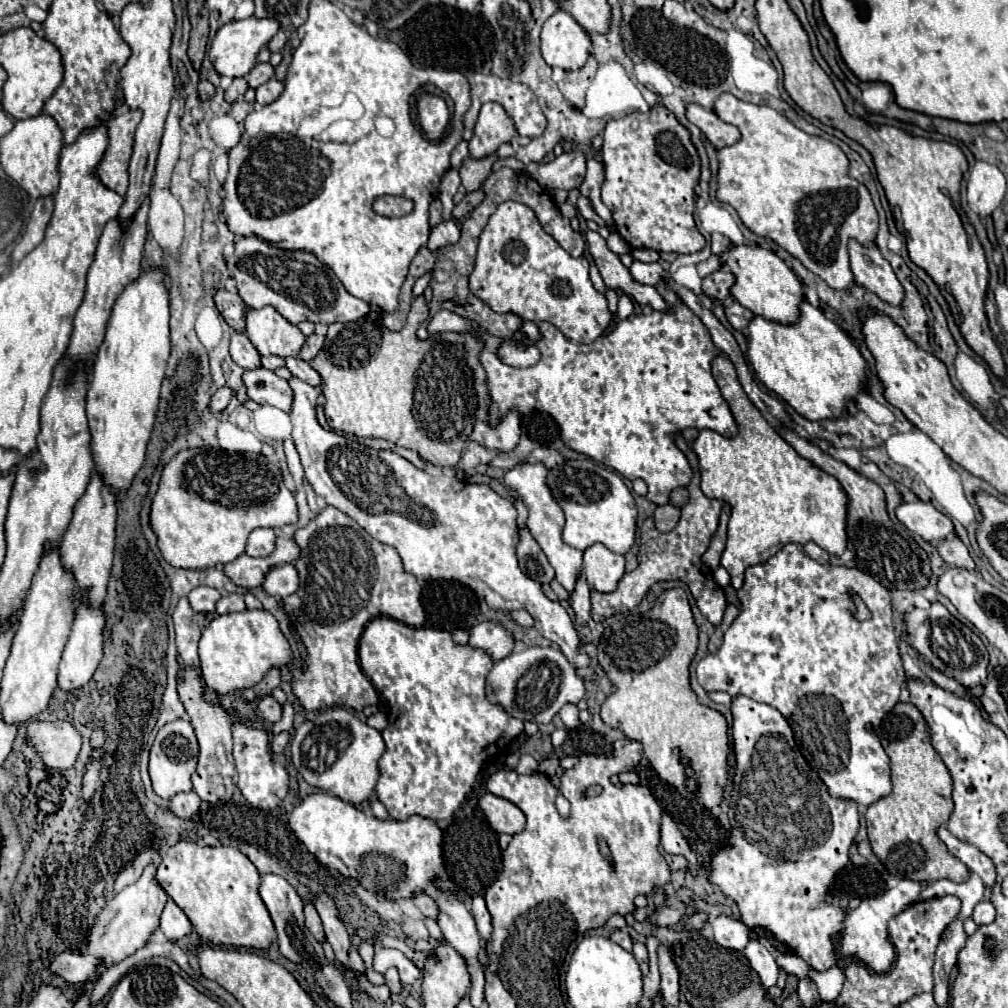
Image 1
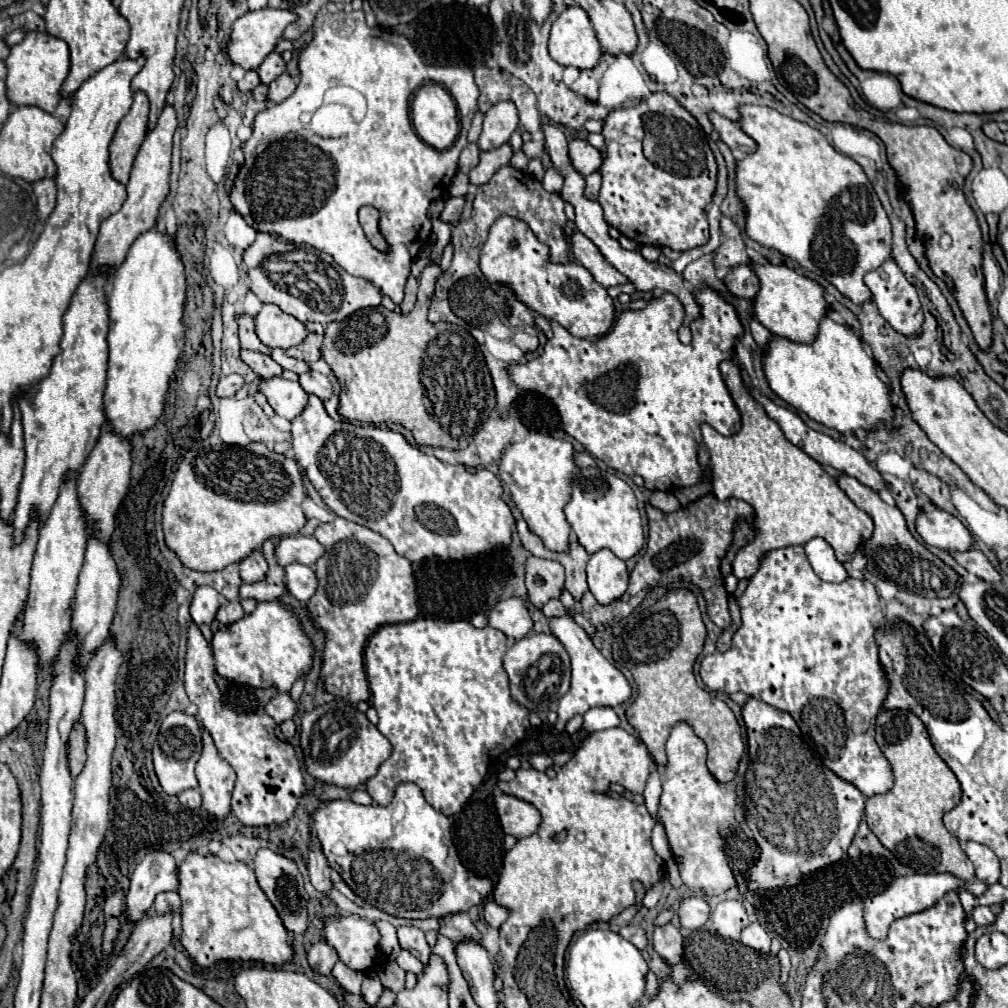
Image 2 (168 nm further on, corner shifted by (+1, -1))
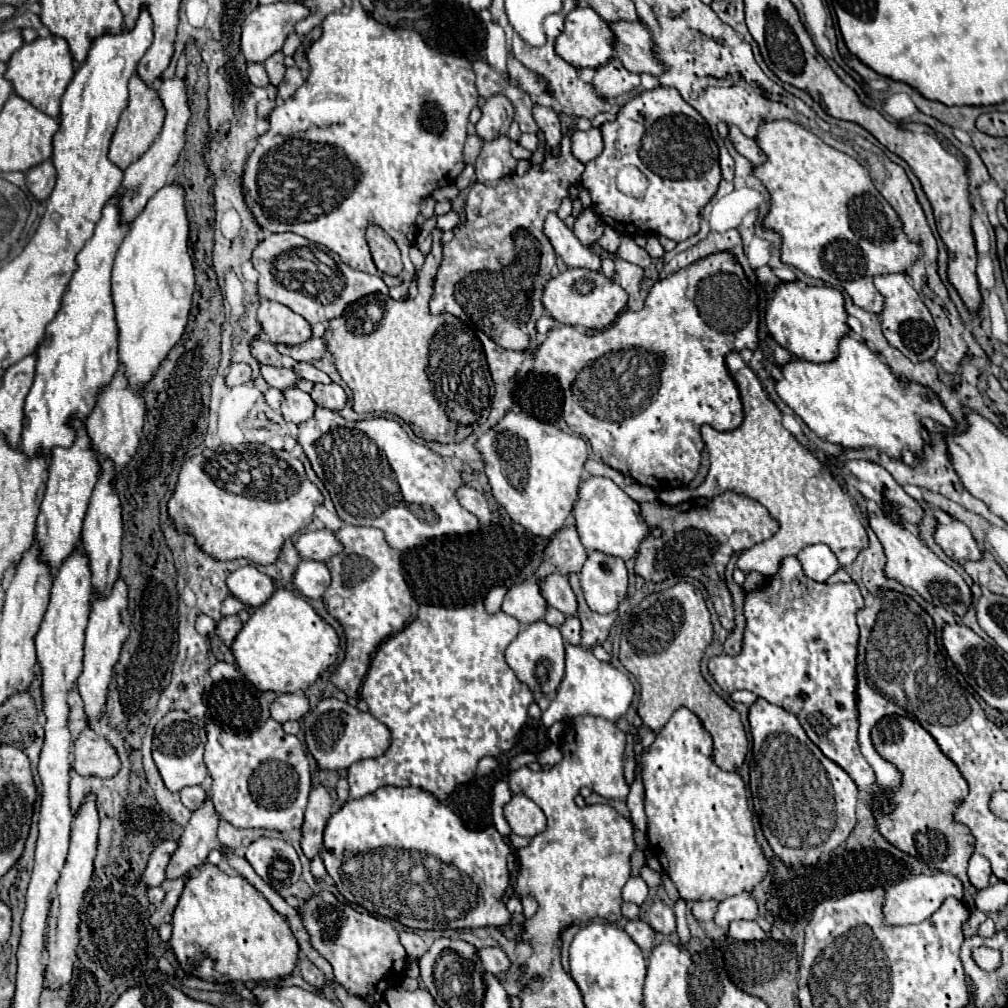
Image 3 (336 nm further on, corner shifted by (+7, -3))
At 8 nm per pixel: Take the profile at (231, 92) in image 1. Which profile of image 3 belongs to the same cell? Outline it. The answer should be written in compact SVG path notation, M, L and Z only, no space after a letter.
M250 63L248 69L246 69L246 75L248 75L248 81L256 87L266 87L268 85L268 79L266 79L266 71L260 63Z

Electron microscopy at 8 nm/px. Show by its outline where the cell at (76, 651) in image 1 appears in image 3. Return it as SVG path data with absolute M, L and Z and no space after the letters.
M104 461L102 471L98 475L98 483L92 491L90 505L86 511L84 527L82 527L82 547L84 555L88 557L88 567L90 567L90 579L92 579L92 597L98 595L110 595L116 579L118 579L118 565L120 565L120 539L122 539L122 509L120 509L120 499L110 485L114 479L112 473L112 463Z

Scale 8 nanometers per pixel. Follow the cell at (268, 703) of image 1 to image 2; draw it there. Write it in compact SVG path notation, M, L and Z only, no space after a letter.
M278 693L268 705L266 705L266 713L276 721L276 723L284 723L288 719L292 719L298 711L298 703L292 701L290 693Z

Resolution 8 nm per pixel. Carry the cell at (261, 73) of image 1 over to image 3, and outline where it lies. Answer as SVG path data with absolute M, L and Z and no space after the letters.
M278 51L278 53L274 53L272 57L268 57L266 61L264 61L264 69L266 69L266 73L268 73L268 79L270 79L270 83L276 87L280 81L282 81L282 75L284 75L284 71L286 71L286 67L284 67L284 55Z

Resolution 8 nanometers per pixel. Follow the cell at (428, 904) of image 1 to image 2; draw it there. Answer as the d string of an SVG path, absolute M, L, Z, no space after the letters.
M468 913L448 915L448 917L440 919L440 933L444 937L452 939L454 943L460 943L460 941L482 943L482 933L474 927L474 923L470 921Z

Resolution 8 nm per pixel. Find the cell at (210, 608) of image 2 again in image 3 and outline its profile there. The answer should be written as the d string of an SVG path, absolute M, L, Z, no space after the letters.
M198 615L198 619L196 619L196 631L198 633L202 633L202 635L208 635L208 633L214 633L214 629L216 629L216 621L212 619L212 617L208 617L208 615Z

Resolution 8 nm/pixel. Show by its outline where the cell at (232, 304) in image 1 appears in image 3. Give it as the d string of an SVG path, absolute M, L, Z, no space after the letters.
M260 337L254 339L250 345L252 345L252 347L250 347L252 355L254 355L260 363L264 363L264 365L274 365L274 367L294 367L294 365L296 365L294 359L290 359L290 357L286 357L286 355L280 355L272 343L264 343Z

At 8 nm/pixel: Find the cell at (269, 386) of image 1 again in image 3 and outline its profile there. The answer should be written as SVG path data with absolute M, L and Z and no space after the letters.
M288 387L282 389L284 393L284 401L280 405L280 413L284 417L284 421L288 423L302 423L306 419L310 419L310 415L314 413L316 403L312 401L312 397L304 391L300 391L298 387Z

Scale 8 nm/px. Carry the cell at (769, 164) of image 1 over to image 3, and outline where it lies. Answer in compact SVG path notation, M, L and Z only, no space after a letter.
M788 119L760 123L756 143L766 153L766 161L754 167L752 173L770 193L768 213L762 219L762 225L764 229L782 235L782 263L800 269L808 277L822 279L832 287L840 287L850 295L856 307L870 313L880 313L882 295L878 295L874 289L872 277L886 273L904 273L922 253L922 249L904 237L898 215L876 191L868 171L850 155L832 149L820 137Z

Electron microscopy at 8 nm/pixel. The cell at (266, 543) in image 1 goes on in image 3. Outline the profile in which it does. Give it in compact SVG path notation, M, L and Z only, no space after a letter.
M244 565L236 569L228 579L226 585L234 597L244 601L246 605L262 605L268 601L268 597L274 593L274 583L272 579L258 571L254 565Z

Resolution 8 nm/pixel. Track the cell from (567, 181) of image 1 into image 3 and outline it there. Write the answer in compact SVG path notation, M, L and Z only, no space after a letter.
M590 129L590 131L574 131L572 135L572 155L580 163L588 163L596 159L602 153L602 135L600 129Z

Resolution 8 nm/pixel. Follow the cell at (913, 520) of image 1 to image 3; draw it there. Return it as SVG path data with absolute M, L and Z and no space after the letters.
M952 519L948 525L938 523L934 529L934 541L942 547L942 551L950 559L954 559L958 563L962 563L966 559L980 559L982 557L980 547L974 541L970 529L958 519Z

